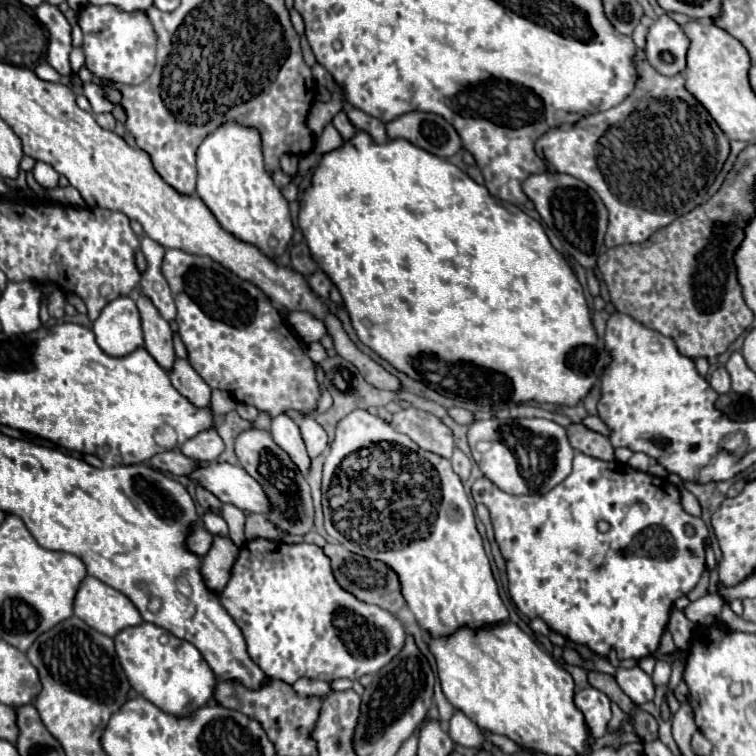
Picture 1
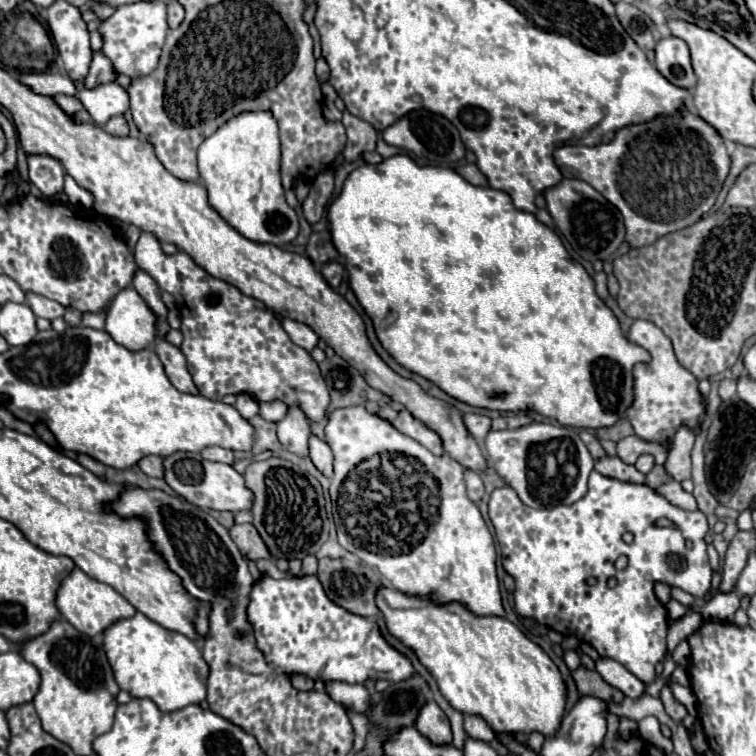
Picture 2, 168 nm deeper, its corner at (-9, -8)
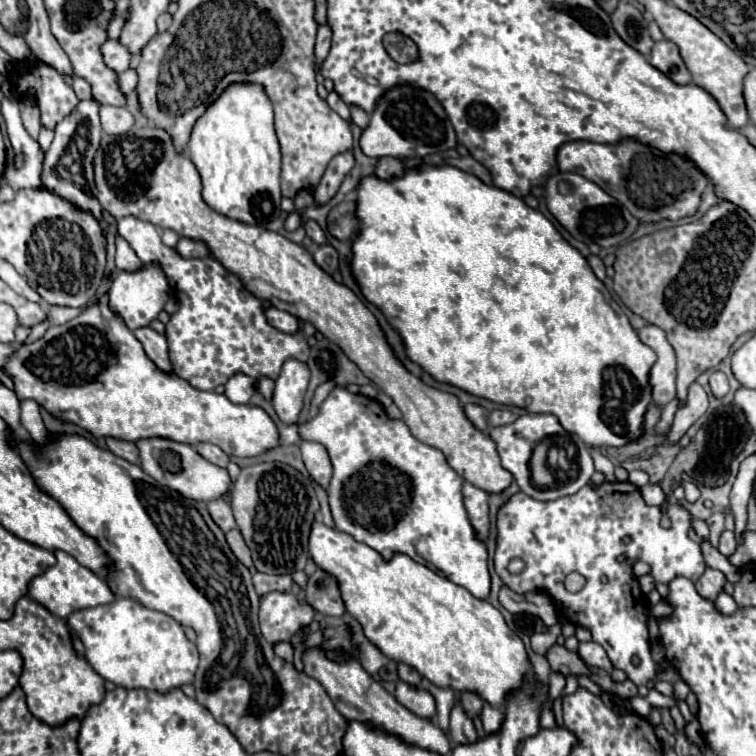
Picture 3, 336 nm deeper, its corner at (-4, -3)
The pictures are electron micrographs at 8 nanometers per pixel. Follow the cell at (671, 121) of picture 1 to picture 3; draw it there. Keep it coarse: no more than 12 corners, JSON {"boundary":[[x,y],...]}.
{"boundary":[[633,139],[569,141],[561,171],[597,183],[641,221],[695,215],[695,163]]}

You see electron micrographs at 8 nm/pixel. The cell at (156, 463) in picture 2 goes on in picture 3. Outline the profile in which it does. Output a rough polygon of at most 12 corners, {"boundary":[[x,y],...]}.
{"boundary":[[107,437],[105,443],[115,455],[139,463],[135,443]]}

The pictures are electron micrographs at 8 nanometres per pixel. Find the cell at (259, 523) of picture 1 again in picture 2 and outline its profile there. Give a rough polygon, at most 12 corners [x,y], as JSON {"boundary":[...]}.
{"boundary":[[234,524],[234,544],[248,560],[270,560],[254,524]]}

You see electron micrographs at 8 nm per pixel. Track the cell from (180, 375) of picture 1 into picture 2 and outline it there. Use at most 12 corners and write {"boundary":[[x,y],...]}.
{"boundary":[[156,338],[156,354],[176,390],[194,388],[180,348]]}

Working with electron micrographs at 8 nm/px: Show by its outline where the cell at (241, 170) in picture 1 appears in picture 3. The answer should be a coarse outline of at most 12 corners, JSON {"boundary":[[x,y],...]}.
{"boundary":[[231,83],[187,155],[205,203],[267,225],[281,215],[273,105]]}

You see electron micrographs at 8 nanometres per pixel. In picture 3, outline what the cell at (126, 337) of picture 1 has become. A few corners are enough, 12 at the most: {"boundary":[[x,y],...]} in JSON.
{"boundary":[[159,263],[119,271],[109,305],[129,329],[147,327],[169,299]]}

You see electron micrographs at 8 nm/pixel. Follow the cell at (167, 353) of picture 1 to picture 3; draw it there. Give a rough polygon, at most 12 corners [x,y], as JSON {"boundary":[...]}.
{"boundary":[[115,237],[115,267],[125,271],[141,269],[131,245]]}

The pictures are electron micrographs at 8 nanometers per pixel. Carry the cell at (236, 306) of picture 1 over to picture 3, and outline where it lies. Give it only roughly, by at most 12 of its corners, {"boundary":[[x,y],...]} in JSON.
{"boundary":[[155,225],[117,233],[163,267],[175,375],[213,391],[239,371],[277,379],[307,361],[261,301],[213,257],[183,259]]}

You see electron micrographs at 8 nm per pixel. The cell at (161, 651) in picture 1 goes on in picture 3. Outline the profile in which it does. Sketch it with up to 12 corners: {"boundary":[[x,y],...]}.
{"boundary":[[135,599],[65,623],[117,687],[193,683],[197,647]]}

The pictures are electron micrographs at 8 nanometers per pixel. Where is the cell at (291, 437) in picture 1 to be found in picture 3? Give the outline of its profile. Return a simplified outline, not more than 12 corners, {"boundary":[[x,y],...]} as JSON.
{"boundary":[[287,359],[275,381],[273,407],[297,423],[309,367]]}

